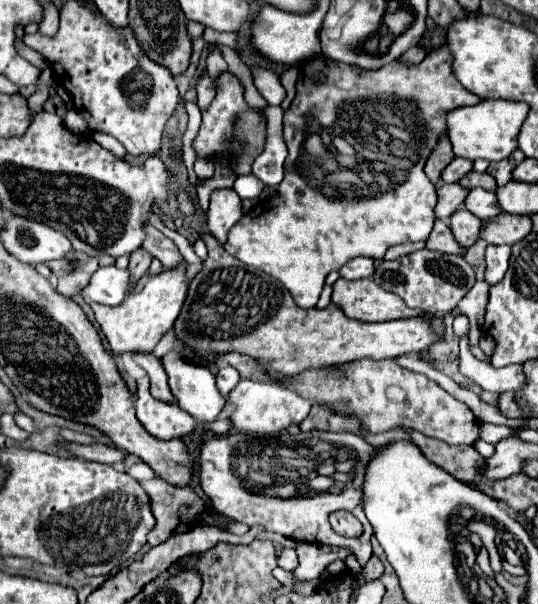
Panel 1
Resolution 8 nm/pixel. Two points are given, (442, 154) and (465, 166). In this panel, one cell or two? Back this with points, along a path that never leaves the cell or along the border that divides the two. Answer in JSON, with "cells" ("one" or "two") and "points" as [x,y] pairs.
{"cells":"two","points":[[442,183],[441,172],[443,172],[443,170],[453,161],[453,158],[456,157]]}

